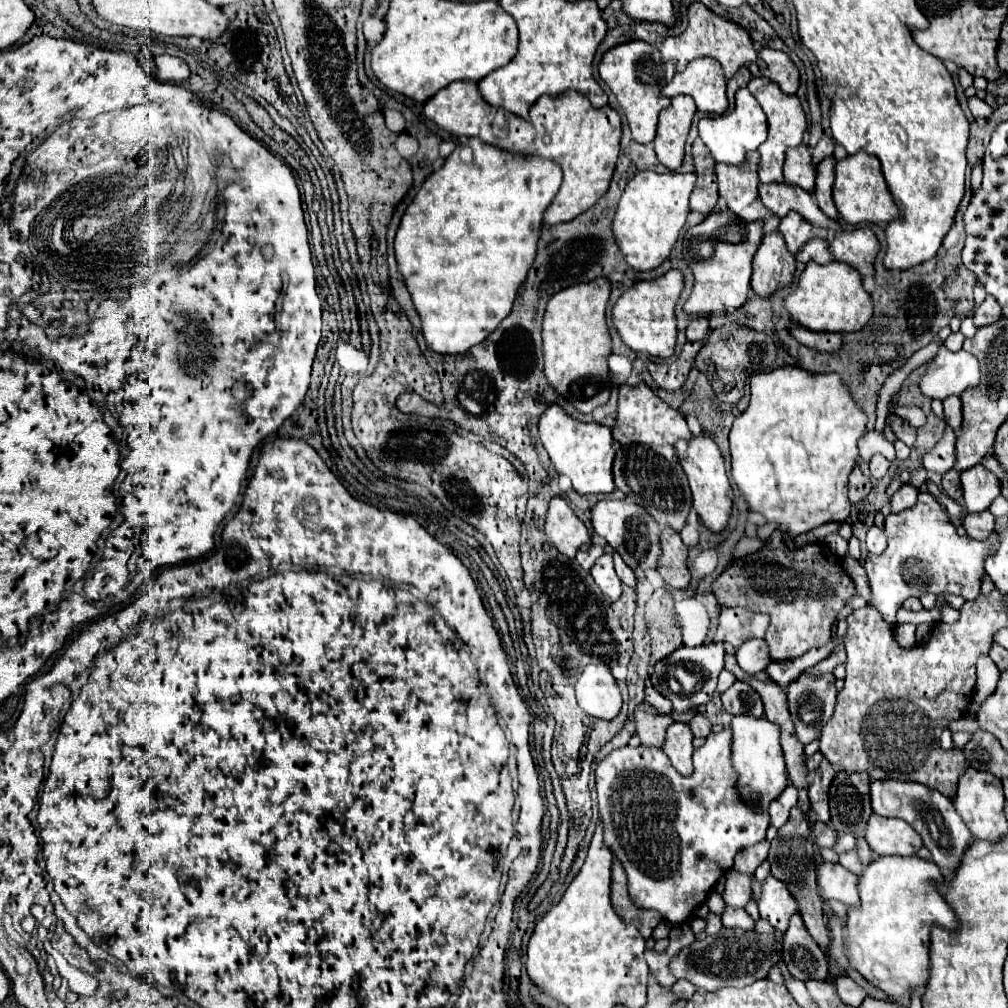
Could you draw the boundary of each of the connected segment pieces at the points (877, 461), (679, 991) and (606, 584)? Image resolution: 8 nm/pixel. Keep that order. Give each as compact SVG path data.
M881 454L873 456L873 458L871 458L871 462L869 462L871 476L873 476L873 478L883 478L883 476L889 472L889 466L891 466L891 462L889 462L887 458L883 458Z
M681 978L681 980L677 980L677 982L673 984L673 990L675 990L675 994L677 994L679 1000L683 1000L683 998L689 1000L689 998L695 994L697 988L695 988L689 980L683 980L683 978Z
M603 554L591 568L591 574L593 574L593 580L597 582L597 586L603 590L603 594L609 600L617 600L621 596L621 580L613 570L611 554Z

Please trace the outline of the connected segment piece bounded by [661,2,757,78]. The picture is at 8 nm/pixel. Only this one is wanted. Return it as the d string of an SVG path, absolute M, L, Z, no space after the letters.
M695 2L689 8L689 26L681 36L669 36L661 44L661 54L665 60L677 62L677 72L683 72L687 64L701 56L717 58L725 70L725 78L733 78L741 66L747 66L757 60L757 52L753 48L753 40L747 30L735 22L729 22L717 14L713 14L705 4Z

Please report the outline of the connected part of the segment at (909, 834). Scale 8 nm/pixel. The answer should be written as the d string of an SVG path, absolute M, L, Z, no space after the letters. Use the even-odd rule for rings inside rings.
M877 814L869 818L865 838L879 856L915 856L923 848L921 836L905 820L883 818Z

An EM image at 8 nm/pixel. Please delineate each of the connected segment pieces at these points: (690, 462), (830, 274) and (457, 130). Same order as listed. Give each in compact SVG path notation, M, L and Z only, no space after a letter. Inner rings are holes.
M705 432L691 440L679 440L675 444L675 448L679 452L681 466L689 478L689 484L693 490L693 508L695 508L699 520L703 522L703 526L709 532L713 532L713 534L723 532L729 524L731 510L733 510L733 490L731 490L729 478L725 474L725 464L723 464L723 456L721 456L719 448L715 446L713 438Z
M833 260L825 266L809 262L799 284L785 298L791 318L813 332L857 332L873 316L873 298L863 290L861 276L845 262Z
M459 80L425 102L425 116L455 136L477 136L491 146L515 154L537 154L559 162L563 168L563 184L545 212L547 224L567 222L589 210L607 192L619 158L619 112L611 106L593 108L591 102L575 90L567 90L559 96L541 96L531 108L529 120L523 120L503 108L487 104L477 82Z

